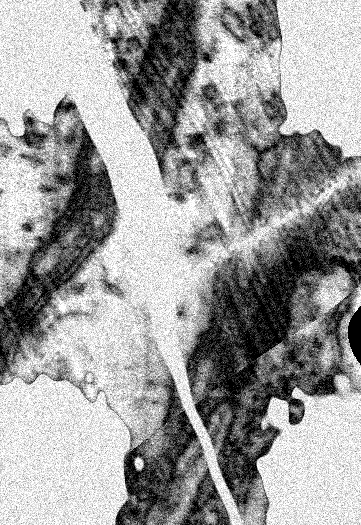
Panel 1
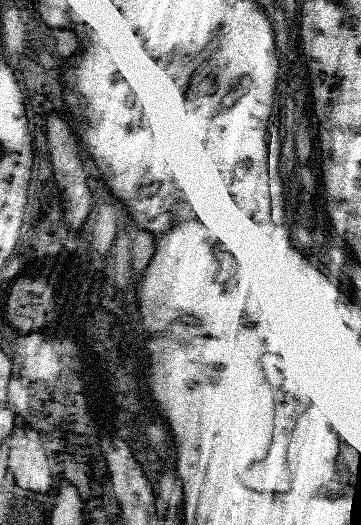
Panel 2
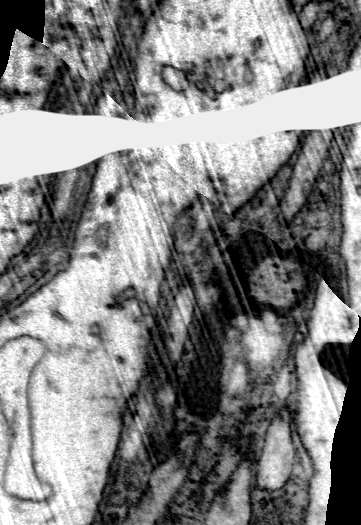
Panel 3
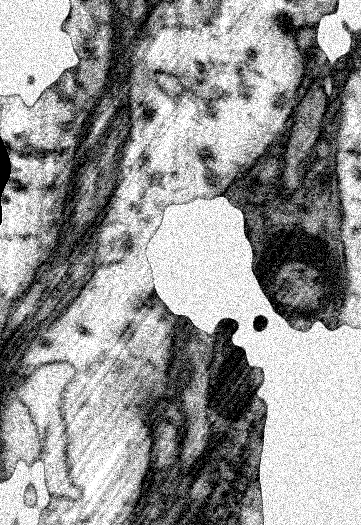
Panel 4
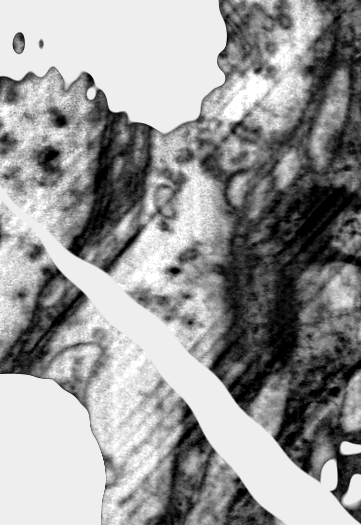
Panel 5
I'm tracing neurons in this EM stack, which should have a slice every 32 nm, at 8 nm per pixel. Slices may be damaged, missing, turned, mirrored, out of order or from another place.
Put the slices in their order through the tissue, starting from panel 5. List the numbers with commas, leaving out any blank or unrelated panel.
5, 2, 1, 3, 4

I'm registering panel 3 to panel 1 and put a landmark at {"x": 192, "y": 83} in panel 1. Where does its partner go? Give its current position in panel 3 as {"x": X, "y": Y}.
{"x": 104, "y": 106}

